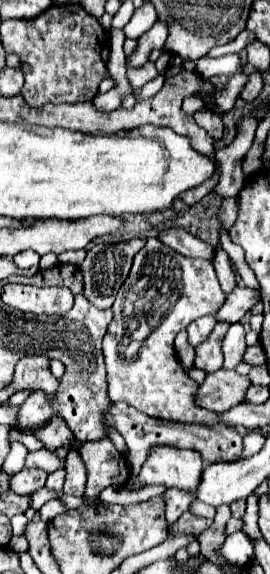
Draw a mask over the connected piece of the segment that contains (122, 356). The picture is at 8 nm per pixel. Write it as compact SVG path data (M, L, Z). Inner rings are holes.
M148 239L136 253L132 269L112 305L114 319L108 325L102 351L108 371L108 395L138 411L180 423L216 423L218 413L198 405L198 383L190 379L178 361L174 339L188 323L222 307L224 295L212 261L188 259L174 253L158 239Z

